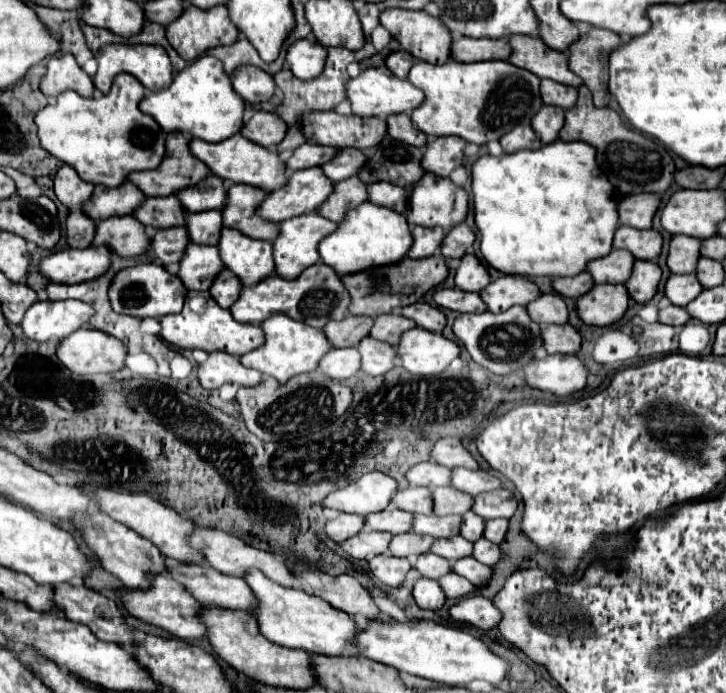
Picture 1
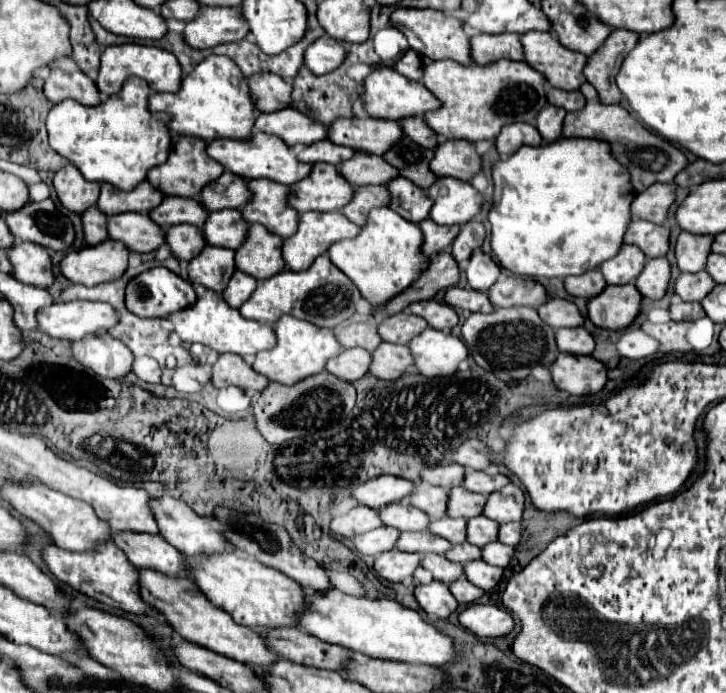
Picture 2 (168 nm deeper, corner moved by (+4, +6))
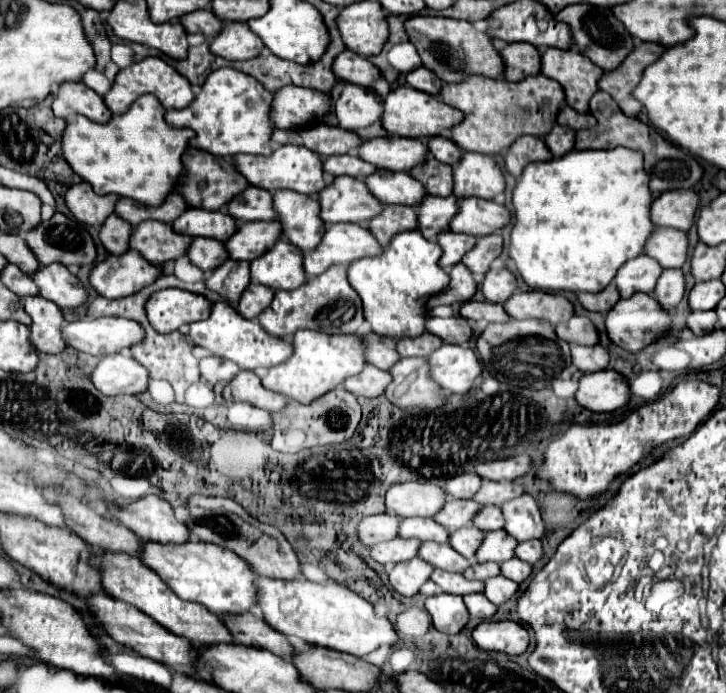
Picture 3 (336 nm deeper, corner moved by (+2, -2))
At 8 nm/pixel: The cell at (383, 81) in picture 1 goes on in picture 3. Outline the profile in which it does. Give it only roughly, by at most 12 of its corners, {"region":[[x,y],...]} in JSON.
{"region":[[414,87],[384,99],[390,135],[436,137],[462,111]]}

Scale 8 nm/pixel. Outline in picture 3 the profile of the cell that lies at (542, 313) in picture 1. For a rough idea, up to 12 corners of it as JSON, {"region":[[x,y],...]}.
{"region":[[574,315],[556,325],[556,335],[584,347],[598,345],[588,317]]}

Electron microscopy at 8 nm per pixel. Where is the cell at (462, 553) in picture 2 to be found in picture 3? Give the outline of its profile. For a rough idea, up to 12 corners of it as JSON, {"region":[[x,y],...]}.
{"region":[[476,563],[466,579],[486,581],[500,575],[498,563]]}

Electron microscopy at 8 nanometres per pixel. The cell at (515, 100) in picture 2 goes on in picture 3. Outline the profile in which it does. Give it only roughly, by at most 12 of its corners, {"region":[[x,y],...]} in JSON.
{"region":[[470,75],[440,99],[466,113],[464,151],[498,155],[546,137],[564,103],[544,75]]}

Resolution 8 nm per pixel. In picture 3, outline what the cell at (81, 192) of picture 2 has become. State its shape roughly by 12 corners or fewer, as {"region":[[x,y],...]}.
{"region":[[86,181],[72,185],[66,205],[88,225],[114,213],[118,195],[96,195]]}

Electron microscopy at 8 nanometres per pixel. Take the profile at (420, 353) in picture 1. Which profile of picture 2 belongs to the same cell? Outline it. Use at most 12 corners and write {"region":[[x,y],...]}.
{"region":[[426,327],[408,347],[418,373],[452,375],[468,349]]}

